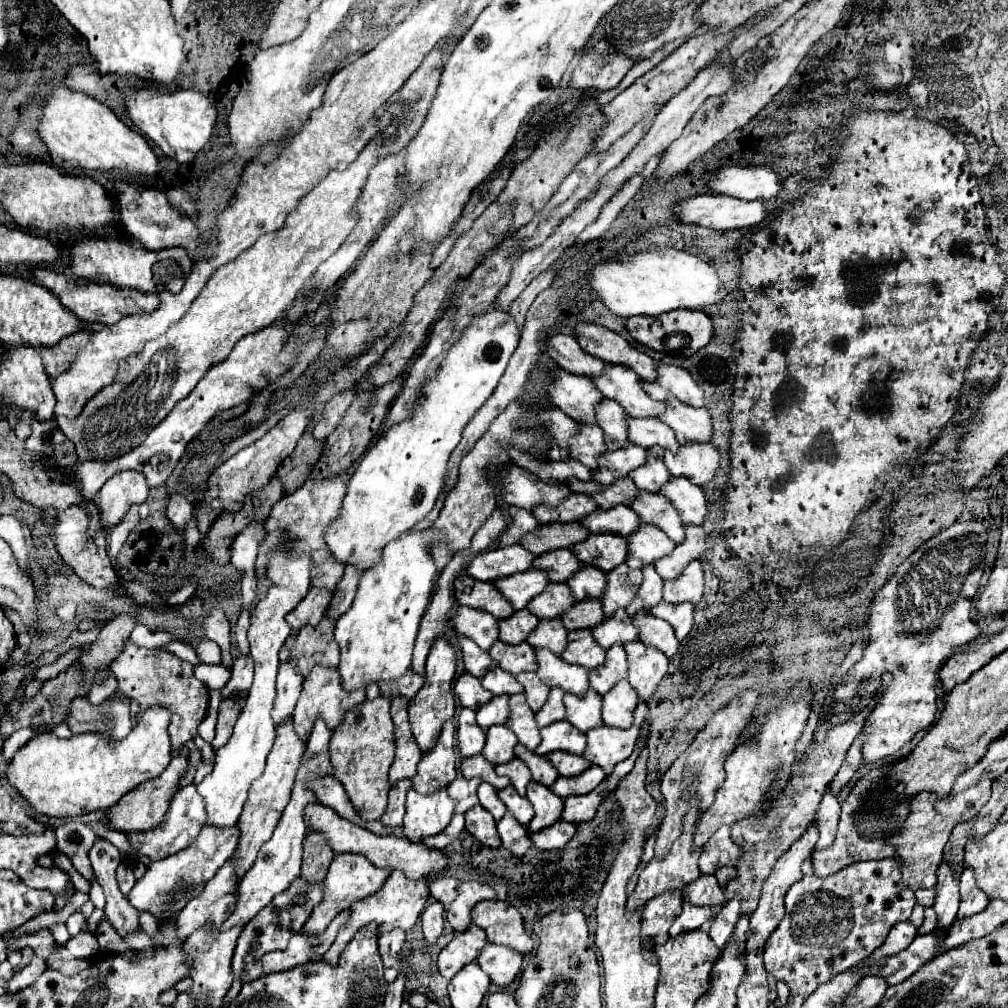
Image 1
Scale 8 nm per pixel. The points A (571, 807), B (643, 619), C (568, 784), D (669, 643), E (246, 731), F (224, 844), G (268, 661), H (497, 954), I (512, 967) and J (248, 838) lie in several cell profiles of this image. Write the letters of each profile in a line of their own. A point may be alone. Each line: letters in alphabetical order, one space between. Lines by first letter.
A
B D
C
E G
F
H I
J

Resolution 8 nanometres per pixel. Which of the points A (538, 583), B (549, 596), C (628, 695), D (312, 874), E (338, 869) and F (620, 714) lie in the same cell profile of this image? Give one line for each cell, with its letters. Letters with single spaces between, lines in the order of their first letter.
A
B
C F
D
E

